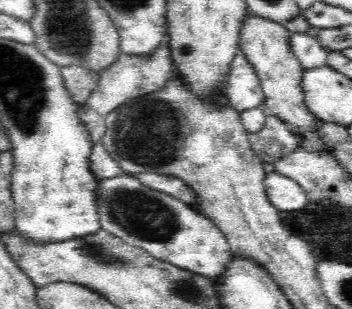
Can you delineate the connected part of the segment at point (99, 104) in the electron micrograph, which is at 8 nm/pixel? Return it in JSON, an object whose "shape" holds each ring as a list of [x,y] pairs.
{"shape":[[[166,45],[149,61],[145,58],[131,57],[123,53],[116,65],[110,66],[106,72],[100,74],[97,85],[89,99],[75,110],[75,117],[79,120],[91,146],[93,147],[101,142],[105,133],[105,118],[109,112],[117,109],[118,106],[131,98],[164,90],[168,86],[168,82],[175,79],[175,75]]]}

